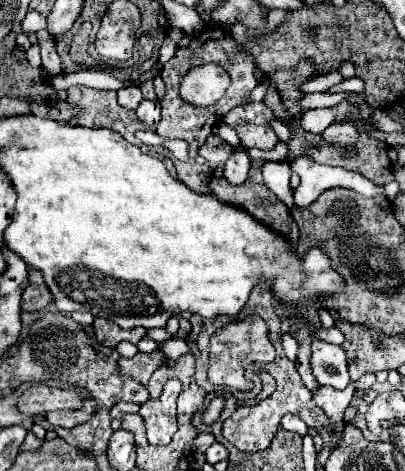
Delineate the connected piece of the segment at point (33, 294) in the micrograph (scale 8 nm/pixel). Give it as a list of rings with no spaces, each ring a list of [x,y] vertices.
[[[28,270],[28,288],[22,294],[22,310],[42,310],[52,302],[52,294],[42,278],[40,270]]]

